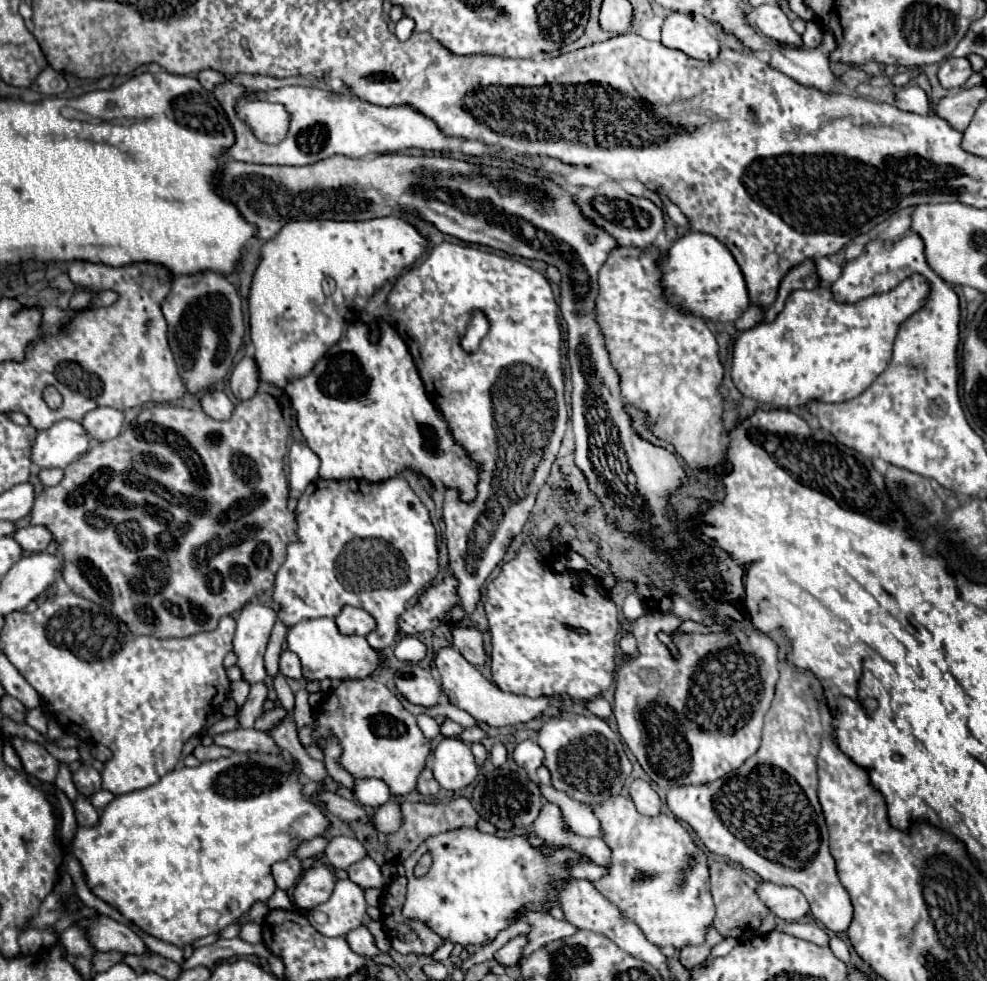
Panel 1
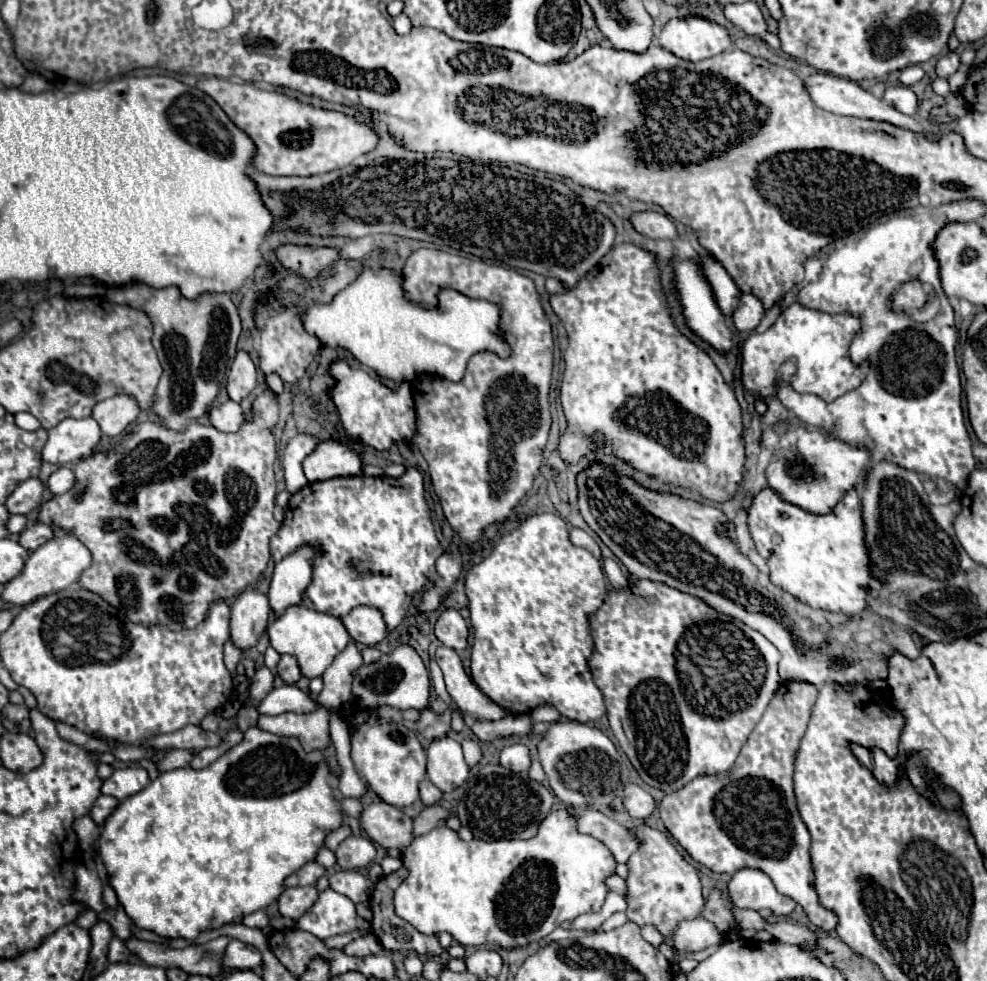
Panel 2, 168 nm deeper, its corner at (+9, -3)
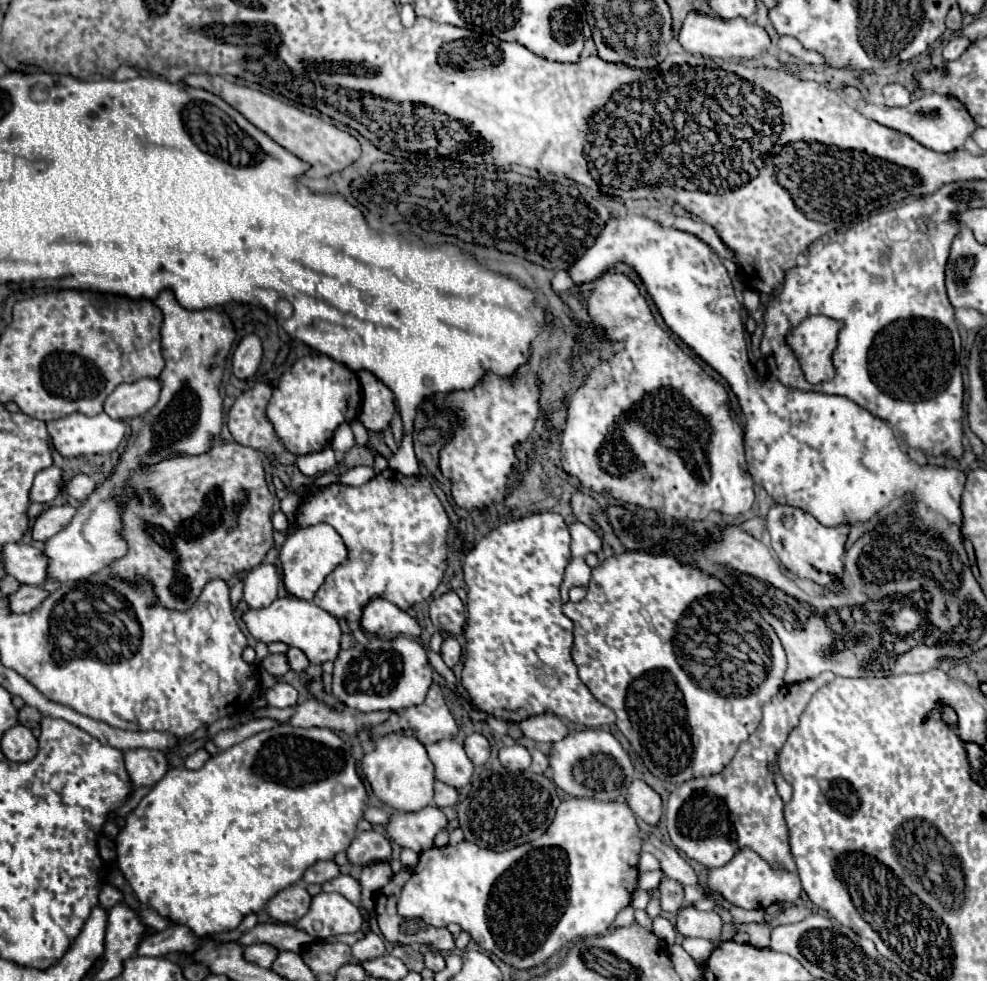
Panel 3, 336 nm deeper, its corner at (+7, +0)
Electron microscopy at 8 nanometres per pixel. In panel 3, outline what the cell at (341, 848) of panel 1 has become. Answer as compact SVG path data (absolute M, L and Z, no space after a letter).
M364 831L352 841L346 853L352 865L364 867L376 861L390 861L392 847L390 847L390 839L380 831Z

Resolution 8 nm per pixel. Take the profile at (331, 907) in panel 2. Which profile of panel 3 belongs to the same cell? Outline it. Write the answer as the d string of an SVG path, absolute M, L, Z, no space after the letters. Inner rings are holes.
M318 893L312 897L310 911L296 923L296 927L312 937L328 939L334 935L356 933L362 921L364 919L360 915L360 909L340 893ZM314 921L322 923L320 931L312 929Z

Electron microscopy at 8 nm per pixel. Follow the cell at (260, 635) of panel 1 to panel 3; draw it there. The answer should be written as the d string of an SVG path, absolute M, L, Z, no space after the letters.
M260 563L256 569L250 569L244 577L244 601L252 609L262 609L278 597L280 575L276 565Z

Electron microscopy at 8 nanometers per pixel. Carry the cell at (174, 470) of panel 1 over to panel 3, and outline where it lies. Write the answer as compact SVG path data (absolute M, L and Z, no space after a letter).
M218 439L214 443L214 447L208 453L204 453L204 455L198 455L198 457L172 457L172 459L166 459L166 461L156 463L152 467L140 469L138 473L132 475L132 487L142 497L142 503L130 501L124 507L124 537L126 537L130 549L128 549L128 555L126 557L122 557L120 561L114 561L110 565L110 571L112 571L112 575L116 575L120 579L128 579L128 581L136 581L138 577L144 577L144 579L152 581L156 585L156 595L158 595L160 605L164 605L168 609L188 609L188 605L192 605L192 601L198 599L200 591L204 589L204 585L212 577L220 577L220 579L228 581L230 577L238 575L238 573L244 573L244 571L254 569L256 565L262 563L262 559L266 557L268 549L274 545L274 541L272 541L272 531L274 529L272 529L272 521L270 521L274 497L272 497L272 493L268 489L268 483L264 479L262 459L260 459L260 453L256 453L254 449L248 449L248 447L240 445L240 443L226 443L226 441Z

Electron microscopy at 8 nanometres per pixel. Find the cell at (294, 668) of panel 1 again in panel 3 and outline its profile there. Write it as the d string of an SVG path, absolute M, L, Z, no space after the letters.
M290 647L286 657L288 657L288 663L290 663L290 669L294 669L296 673L302 673L310 665L308 657L300 649L296 649L296 647Z

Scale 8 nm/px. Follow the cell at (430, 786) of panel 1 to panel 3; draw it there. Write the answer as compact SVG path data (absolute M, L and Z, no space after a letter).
M436 781L436 795L434 795L434 803L438 807L450 807L458 803L458 791L446 783Z

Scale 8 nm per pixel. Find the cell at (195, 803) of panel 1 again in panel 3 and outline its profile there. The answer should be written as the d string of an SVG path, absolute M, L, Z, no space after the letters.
M280 725L280 727L274 727L270 731L256 733L248 739L244 739L242 743L232 745L226 751L220 751L218 755L210 757L206 761L206 765L198 771L190 771L186 767L170 769L152 787L152 791L138 803L138 807L126 817L126 827L116 837L116 861L118 861L120 871L124 873L126 881L130 883L130 887L134 889L134 893L142 905L154 907L162 917L168 917L174 923L190 927L196 935L232 931L240 925L240 921L246 915L258 913L278 891L300 881L308 867L312 867L318 861L332 861L336 853L346 851L348 845L352 843L352 839L356 837L356 831L358 831L356 825L364 815L366 801L368 801L368 795L366 795L364 783L360 781L360 777L356 773L356 761L352 757L350 743L346 743L332 729L324 729L324 727L300 729L300 727Z

